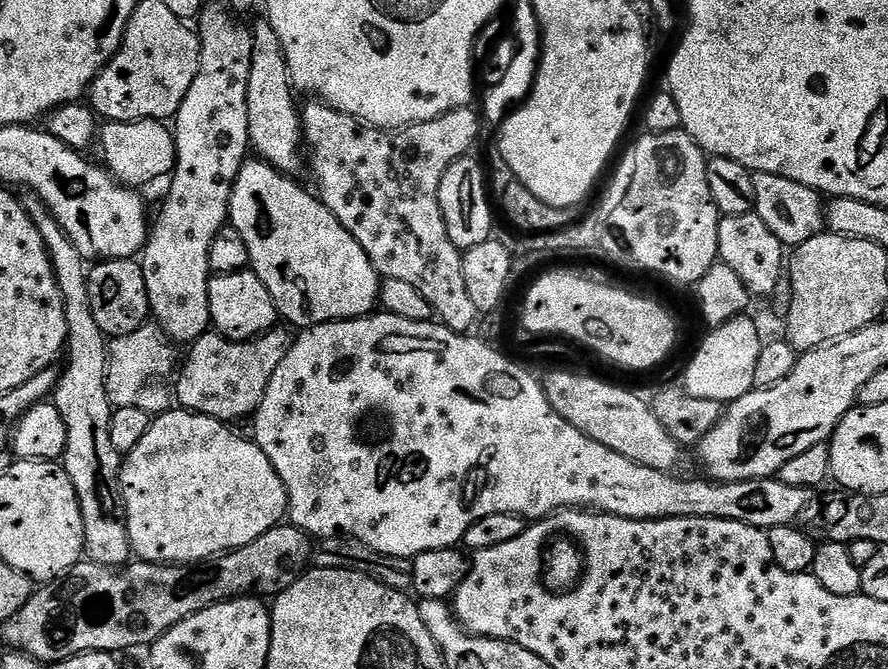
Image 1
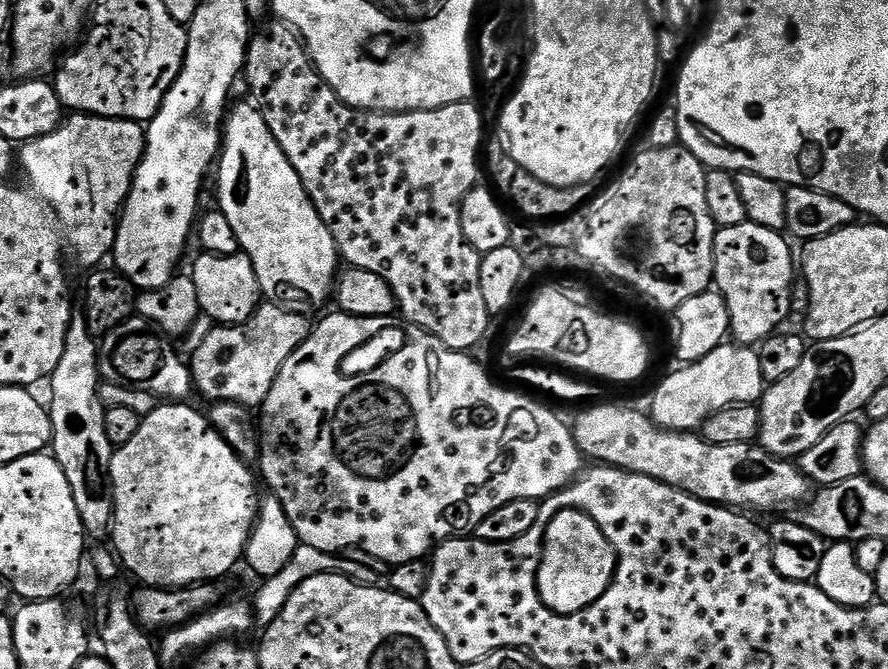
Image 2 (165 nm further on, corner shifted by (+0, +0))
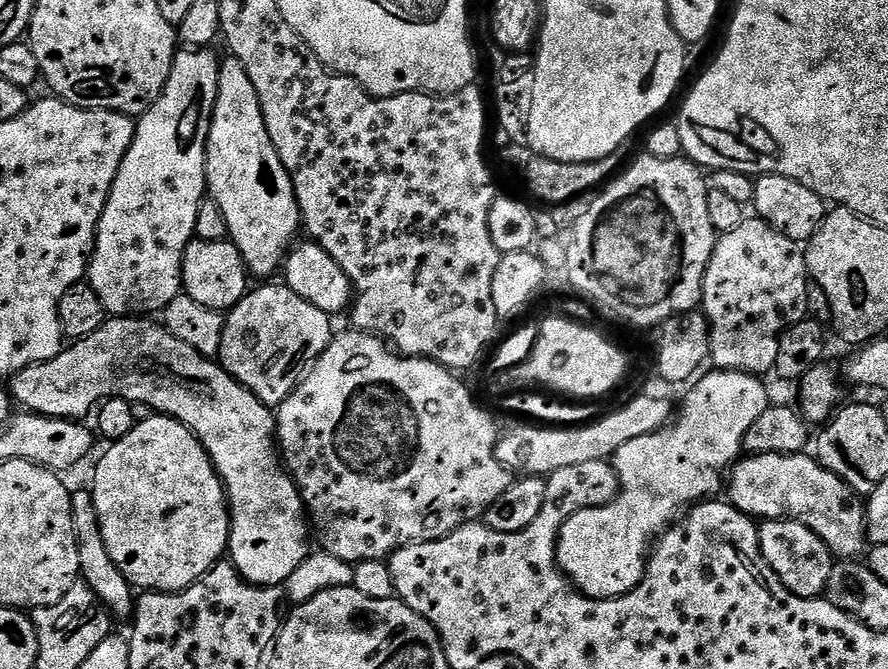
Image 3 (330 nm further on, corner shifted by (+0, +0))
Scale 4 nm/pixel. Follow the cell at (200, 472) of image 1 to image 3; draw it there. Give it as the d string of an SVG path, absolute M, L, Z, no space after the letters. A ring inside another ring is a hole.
M155 414L146 421L137 423L126 438L109 443L108 453L96 464L96 477L90 483L90 491L94 498L94 506L98 510L98 522L102 526L102 539L106 541L106 550L110 550L110 558L114 558L114 566L122 570L122 574L132 583L133 589L149 592L183 592L194 582L198 582L214 565L221 563L228 552L228 533L232 531L232 518L228 506L228 498L224 495L224 483L212 465L208 452L198 442L198 438L189 428L182 426L174 418Z

